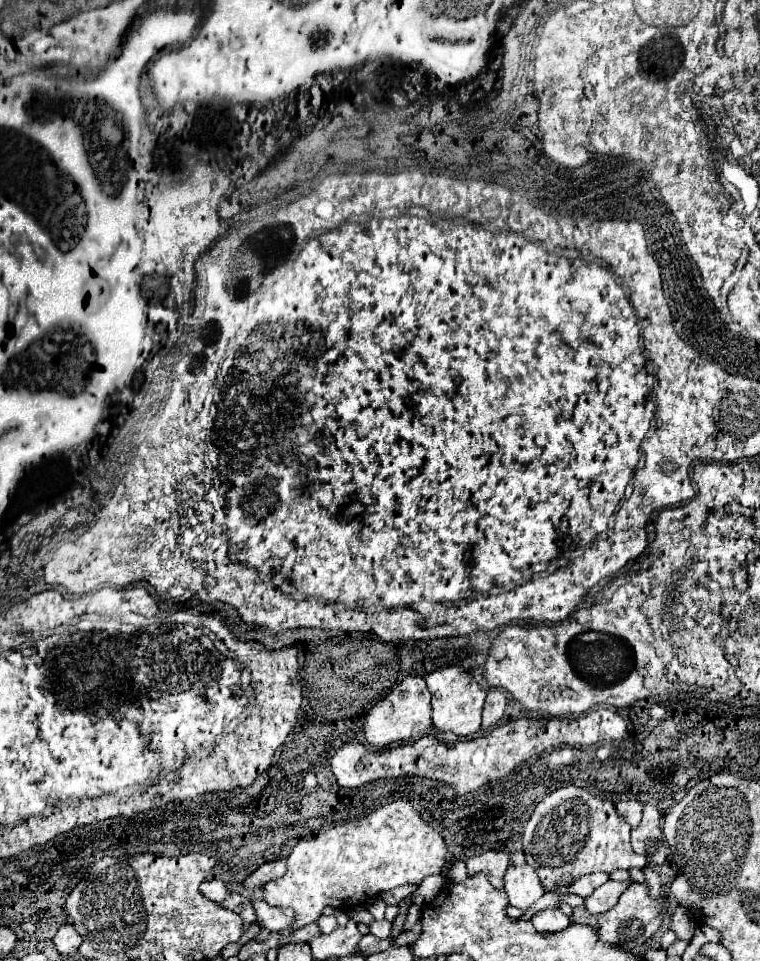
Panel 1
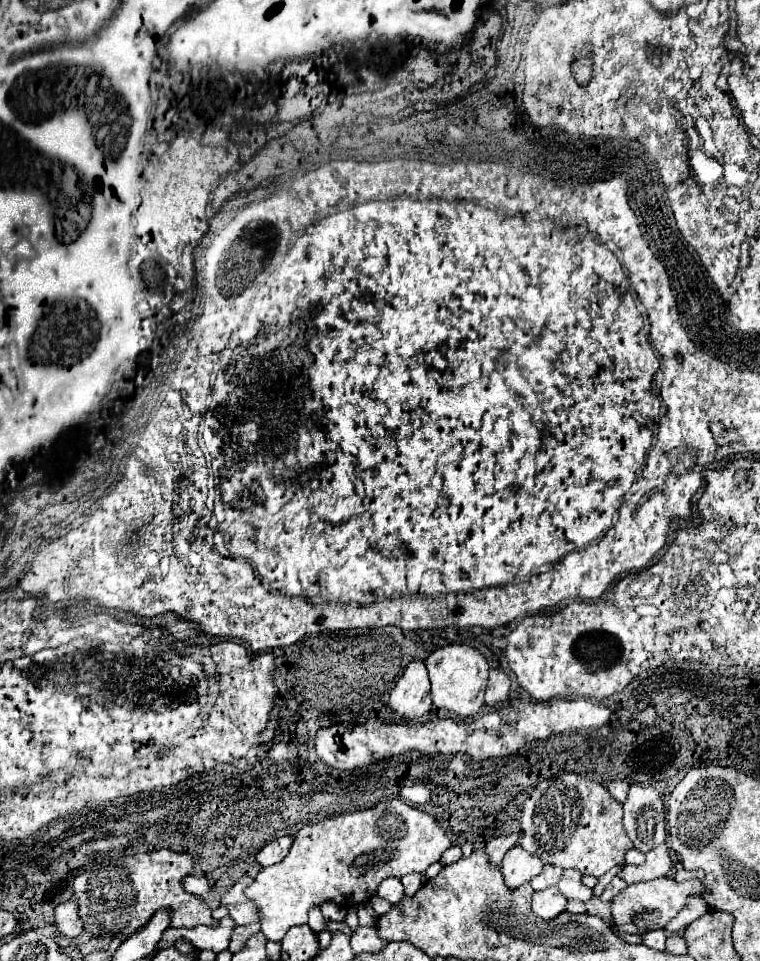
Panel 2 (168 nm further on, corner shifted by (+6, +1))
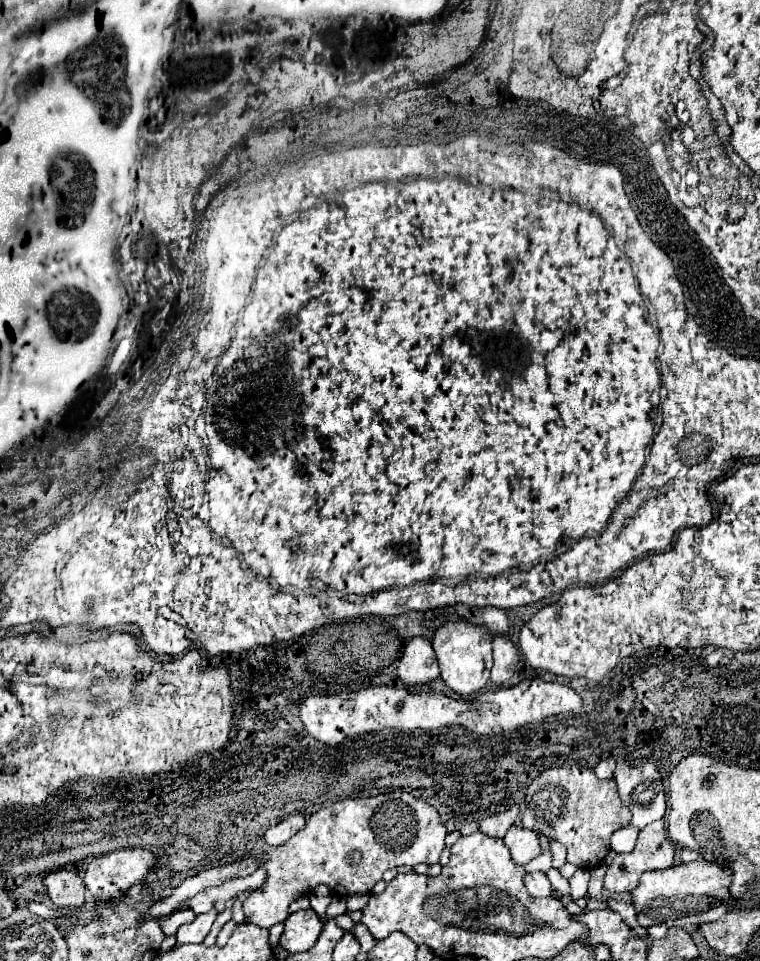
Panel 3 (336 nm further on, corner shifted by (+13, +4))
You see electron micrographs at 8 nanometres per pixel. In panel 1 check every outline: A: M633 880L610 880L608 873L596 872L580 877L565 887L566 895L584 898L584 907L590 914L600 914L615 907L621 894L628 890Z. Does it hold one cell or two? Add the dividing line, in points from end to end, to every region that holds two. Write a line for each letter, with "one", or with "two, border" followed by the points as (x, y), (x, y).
A: two, border (610, 880), (601, 884), (591, 894), (583, 897)

